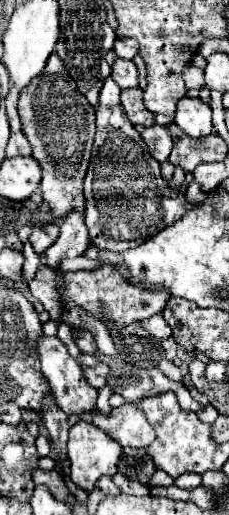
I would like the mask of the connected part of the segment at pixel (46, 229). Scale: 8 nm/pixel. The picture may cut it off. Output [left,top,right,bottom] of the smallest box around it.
[29,224,59,254]

